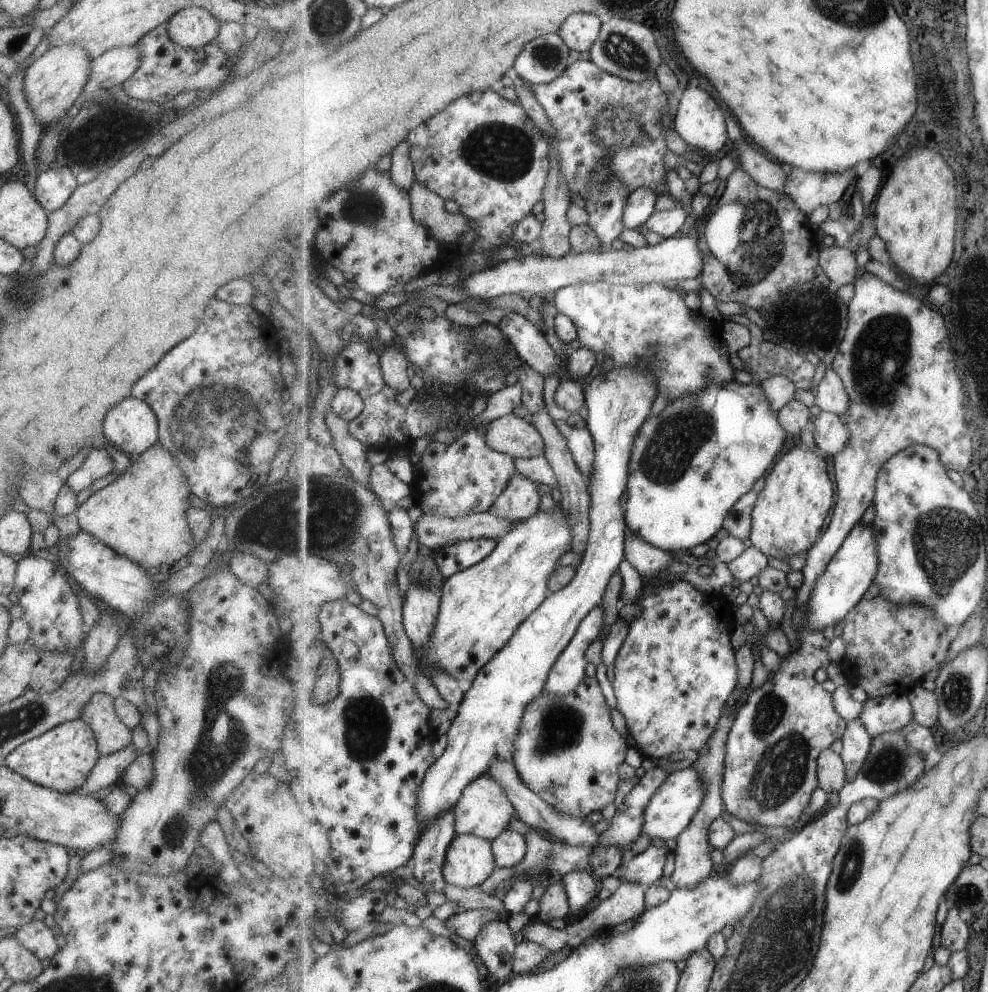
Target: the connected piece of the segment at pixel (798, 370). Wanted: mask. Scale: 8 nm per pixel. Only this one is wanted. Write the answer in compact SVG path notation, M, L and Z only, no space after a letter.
M763 340L761 344L745 346L739 350L738 356L755 380L764 382L769 377L785 375L791 377L801 390L812 390L815 364L807 361L797 350Z

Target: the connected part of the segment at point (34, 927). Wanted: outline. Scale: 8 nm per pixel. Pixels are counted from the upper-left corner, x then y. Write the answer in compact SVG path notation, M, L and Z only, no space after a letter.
M31 919L13 934L21 946L30 950L40 961L53 958L60 949L55 943L55 935L44 921Z

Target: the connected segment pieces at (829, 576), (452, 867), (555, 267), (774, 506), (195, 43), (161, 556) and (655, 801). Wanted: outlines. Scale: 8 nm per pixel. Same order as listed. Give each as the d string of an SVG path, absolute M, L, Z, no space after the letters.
M859 521L838 553L831 559L826 573L823 574L815 585L810 600L810 609L806 614L806 627L810 629L823 629L827 626L836 626L843 621L846 614L850 613L861 601L869 586L878 576L880 565L878 540L873 523L869 525Z
M458 834L446 854L446 882L467 888L485 882L497 868L492 844L474 834Z
M677 234L674 237L663 239L662 242L656 245L647 245L646 247L637 247L633 250L609 249L608 251L587 251L578 253L573 250L566 255L560 257L544 257L543 255L529 255L528 257L515 258L513 260L503 261L496 267L489 267L480 270L478 273L473 273L468 276L460 287L467 295L473 298L489 300L493 296L501 296L501 294L518 294L529 296L532 294L543 294L545 292L555 293L559 289L577 283L590 283L595 281L609 281L616 285L630 285L633 283L658 282L664 283L667 280L683 280L684 278L696 278L700 276L703 270L703 254L699 250L699 239L692 234L682 235Z
M801 444L781 457L766 476L765 486L758 494L752 514L752 531L749 538L753 546L762 550L767 556L789 561L798 554L807 553L819 540L827 516L835 506L835 484L831 480L831 474L827 472L829 470L825 461L827 454L823 455L815 454L813 450Z
M201 7L176 10L165 22L168 37L181 48L194 49L213 42L220 22Z
M159 442L136 458L122 475L77 507L78 526L141 568L159 566L168 570L196 546L186 518L192 492L176 458Z
M693 765L671 773L671 776L652 794L651 800L645 807L643 832L649 838L660 838L663 841L669 838L677 839L690 825L702 805L707 792L706 785L702 782L702 773Z

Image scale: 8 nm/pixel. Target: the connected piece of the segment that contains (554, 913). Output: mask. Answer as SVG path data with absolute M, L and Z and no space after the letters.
M562 880L555 881L545 888L538 899L538 909L537 913L543 924L549 924L551 920L556 918L569 919L570 902Z

